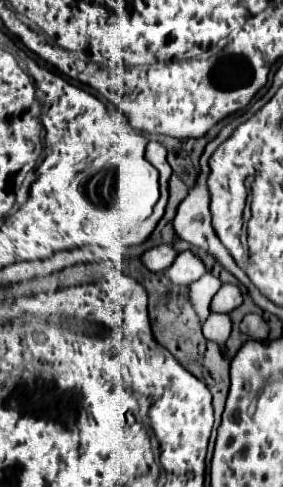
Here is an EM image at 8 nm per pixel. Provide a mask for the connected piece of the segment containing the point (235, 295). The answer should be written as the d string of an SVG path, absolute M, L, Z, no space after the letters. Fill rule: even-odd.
M223 284L219 288L219 292L213 296L211 300L211 312L221 312L221 314L229 314L231 310L235 310L239 304L243 302L241 298L241 290L235 284Z

